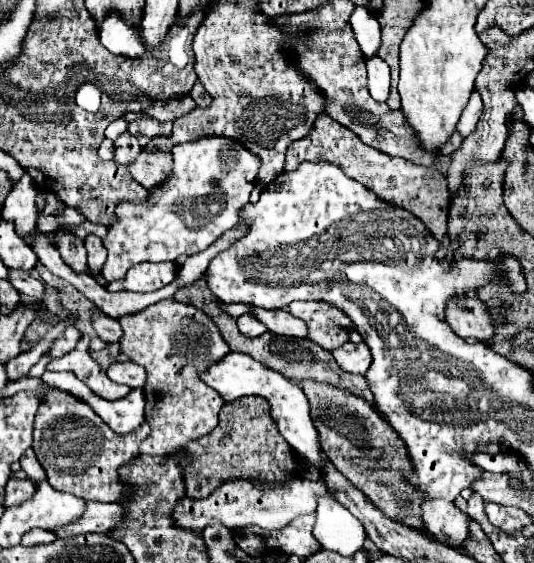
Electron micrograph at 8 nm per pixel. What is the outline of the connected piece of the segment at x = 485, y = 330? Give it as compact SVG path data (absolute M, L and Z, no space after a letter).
M458 296L450 300L446 308L450 318L450 328L464 340L490 340L492 338L492 320L486 306L474 296Z

